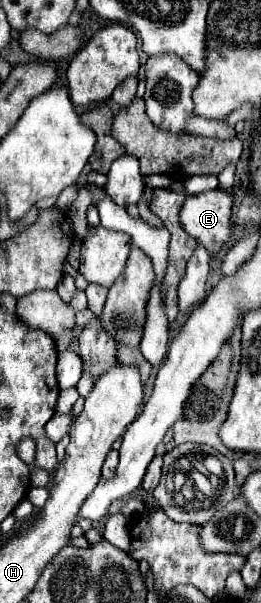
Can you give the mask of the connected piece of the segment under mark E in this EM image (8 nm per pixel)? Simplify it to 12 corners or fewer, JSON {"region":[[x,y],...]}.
{"region":[[233,194],[187,198],[179,222],[217,254],[231,234]]}

